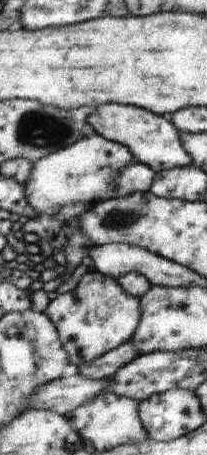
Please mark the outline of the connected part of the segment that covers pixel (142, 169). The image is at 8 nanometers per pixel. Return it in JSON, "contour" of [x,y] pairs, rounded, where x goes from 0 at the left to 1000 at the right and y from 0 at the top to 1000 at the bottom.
{"contour":[[[643,352],[585,374],[565,391],[556,433],[609,433],[643,424],[720,424],[758,378],[700,358]]]}

